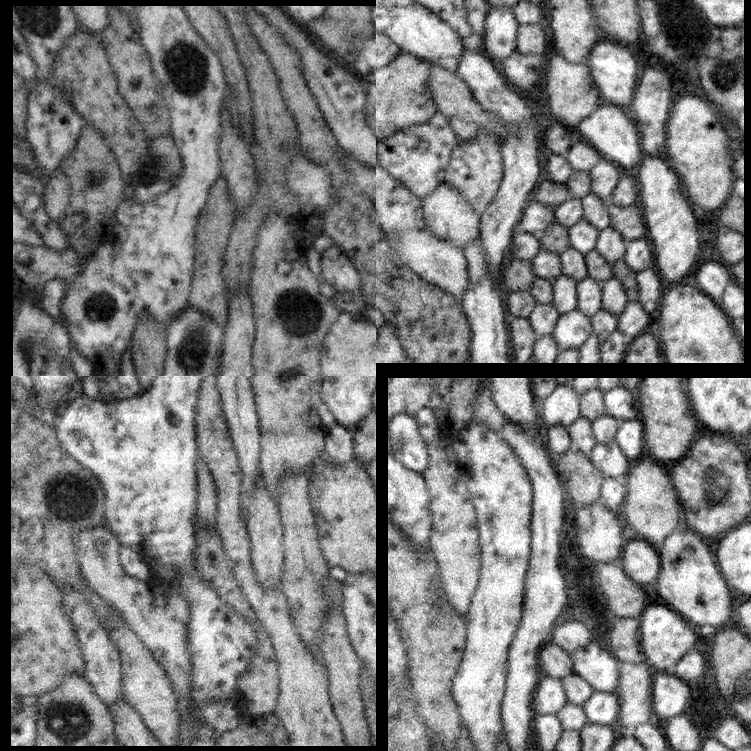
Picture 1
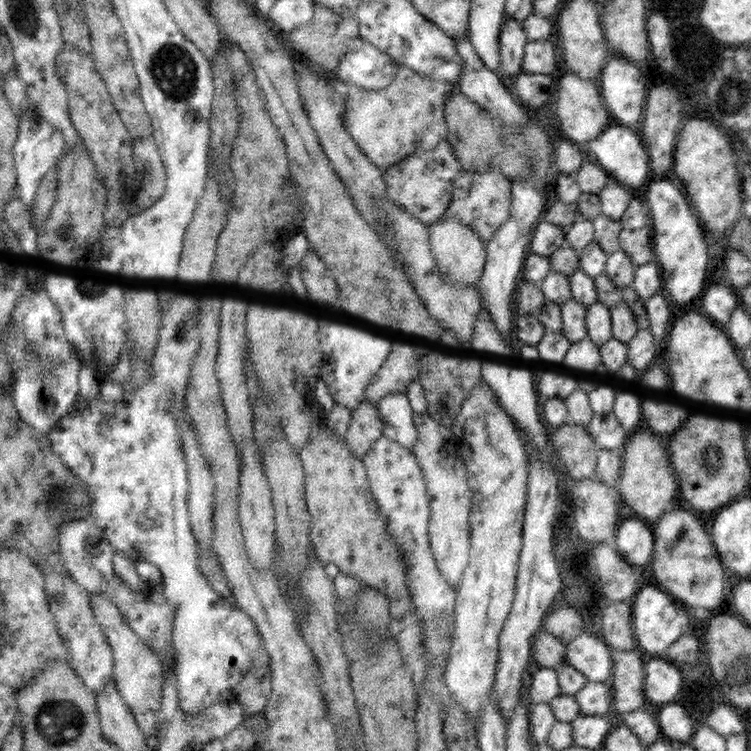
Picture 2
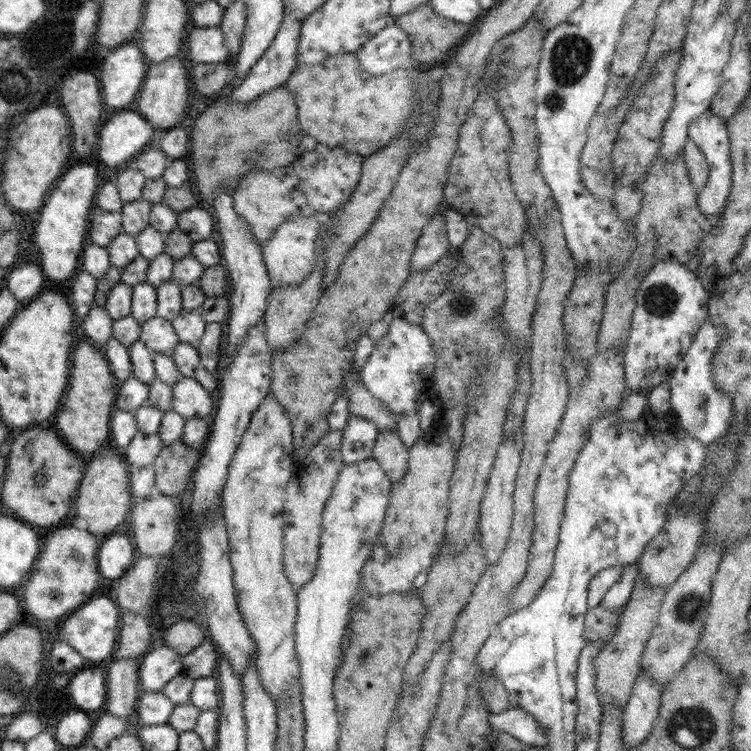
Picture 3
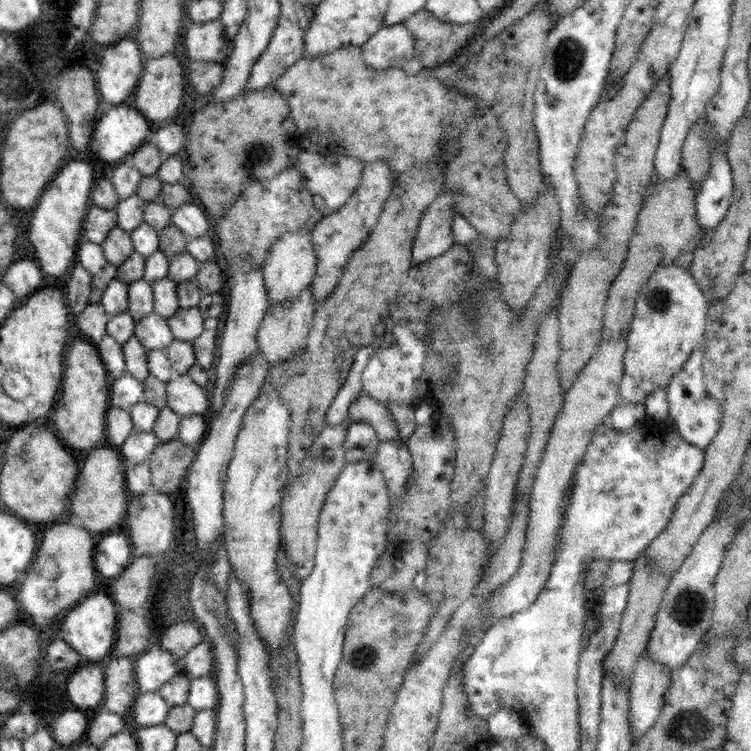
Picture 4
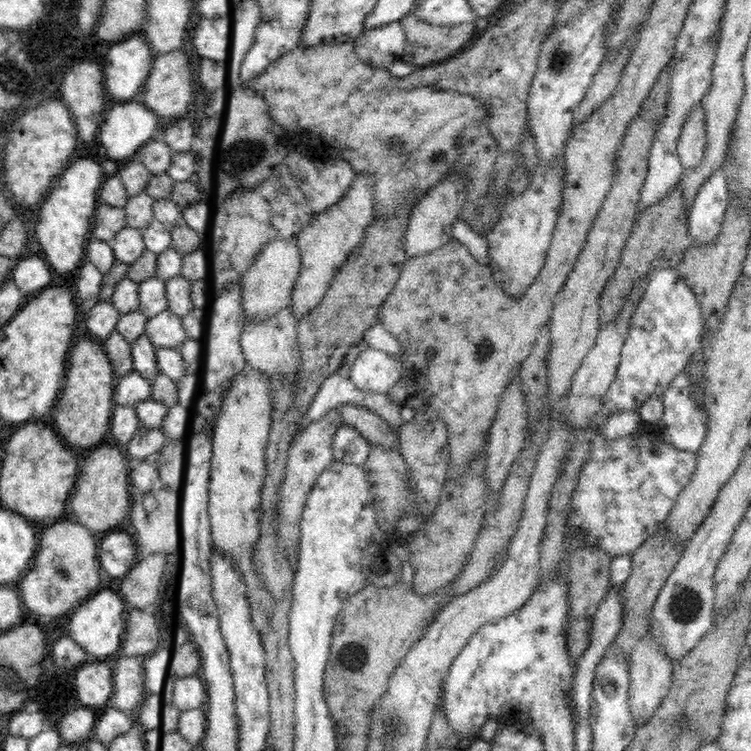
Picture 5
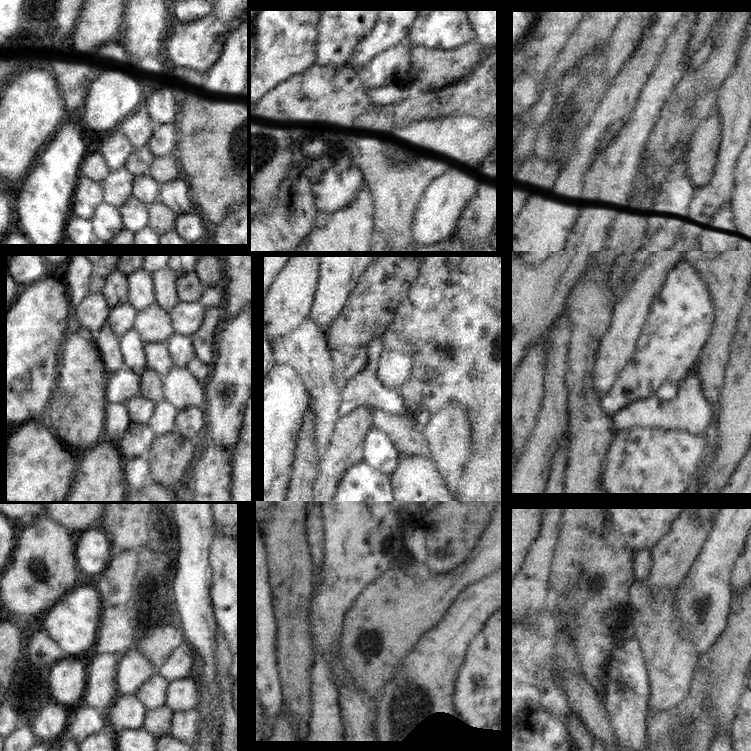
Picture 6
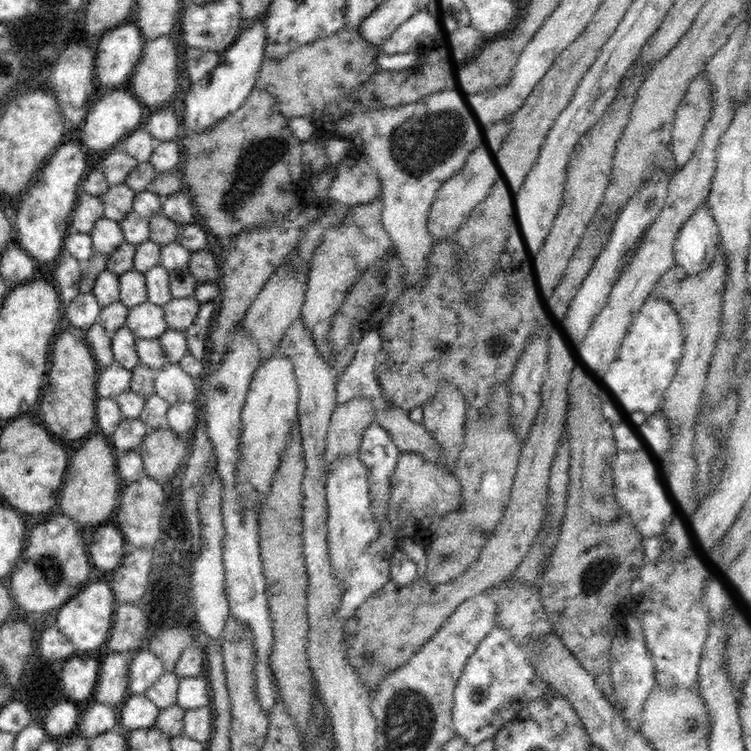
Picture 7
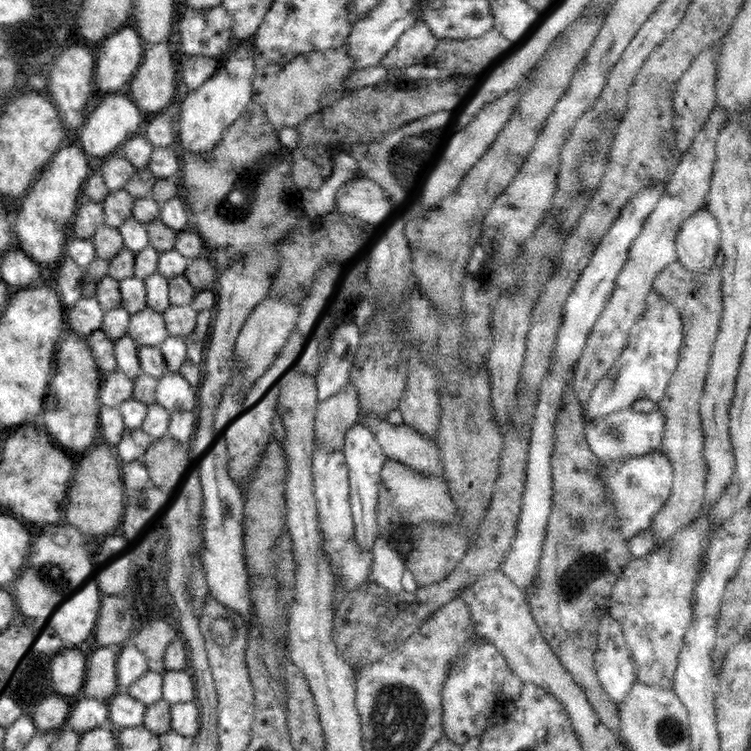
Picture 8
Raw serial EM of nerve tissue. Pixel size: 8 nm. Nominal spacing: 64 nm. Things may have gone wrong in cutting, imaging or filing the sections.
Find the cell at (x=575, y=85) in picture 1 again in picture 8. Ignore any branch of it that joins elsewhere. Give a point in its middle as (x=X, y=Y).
(x=153, y=88)

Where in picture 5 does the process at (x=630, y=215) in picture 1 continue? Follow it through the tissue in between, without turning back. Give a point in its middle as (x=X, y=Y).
(x=109, y=220)

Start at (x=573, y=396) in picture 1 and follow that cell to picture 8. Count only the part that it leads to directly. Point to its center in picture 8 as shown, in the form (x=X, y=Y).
(x=175, y=394)

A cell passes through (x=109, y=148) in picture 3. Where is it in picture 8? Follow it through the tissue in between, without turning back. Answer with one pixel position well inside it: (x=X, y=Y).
(x=107, y=126)

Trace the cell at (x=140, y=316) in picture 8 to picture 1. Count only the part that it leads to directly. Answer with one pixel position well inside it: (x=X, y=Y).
(x=572, y=329)

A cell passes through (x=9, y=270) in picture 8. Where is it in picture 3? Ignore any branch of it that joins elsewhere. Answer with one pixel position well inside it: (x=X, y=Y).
(x=26, y=281)

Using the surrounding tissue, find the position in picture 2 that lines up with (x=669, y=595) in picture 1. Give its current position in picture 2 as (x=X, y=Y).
(x=660, y=579)

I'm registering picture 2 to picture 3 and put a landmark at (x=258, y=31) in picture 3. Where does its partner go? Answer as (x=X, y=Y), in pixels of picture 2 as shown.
(x=490, y=39)

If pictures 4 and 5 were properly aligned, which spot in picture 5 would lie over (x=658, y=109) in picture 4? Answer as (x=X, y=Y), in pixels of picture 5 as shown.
(x=654, y=109)

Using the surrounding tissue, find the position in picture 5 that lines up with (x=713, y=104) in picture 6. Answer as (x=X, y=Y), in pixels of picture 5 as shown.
(x=700, y=80)

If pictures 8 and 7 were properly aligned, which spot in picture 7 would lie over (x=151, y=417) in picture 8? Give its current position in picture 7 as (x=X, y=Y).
(x=144, y=405)

